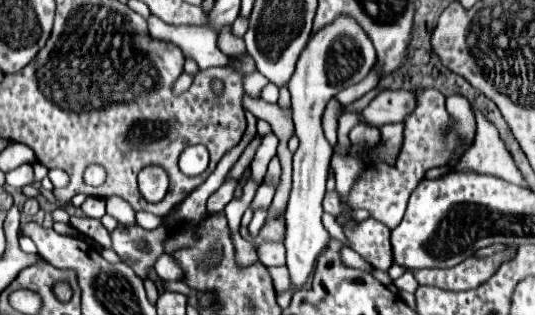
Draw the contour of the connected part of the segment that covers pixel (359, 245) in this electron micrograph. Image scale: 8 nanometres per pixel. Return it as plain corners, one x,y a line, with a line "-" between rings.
368,218
359,222
352,230
344,229
349,248
355,250
365,262
377,270
389,270
393,264
391,231
381,222

